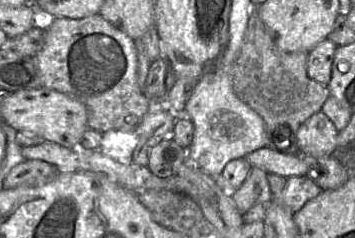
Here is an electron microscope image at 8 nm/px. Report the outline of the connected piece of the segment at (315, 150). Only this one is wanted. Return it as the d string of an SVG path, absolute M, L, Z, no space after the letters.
M322 111L309 117L297 133L298 151L312 156L330 156L337 149L339 131Z

